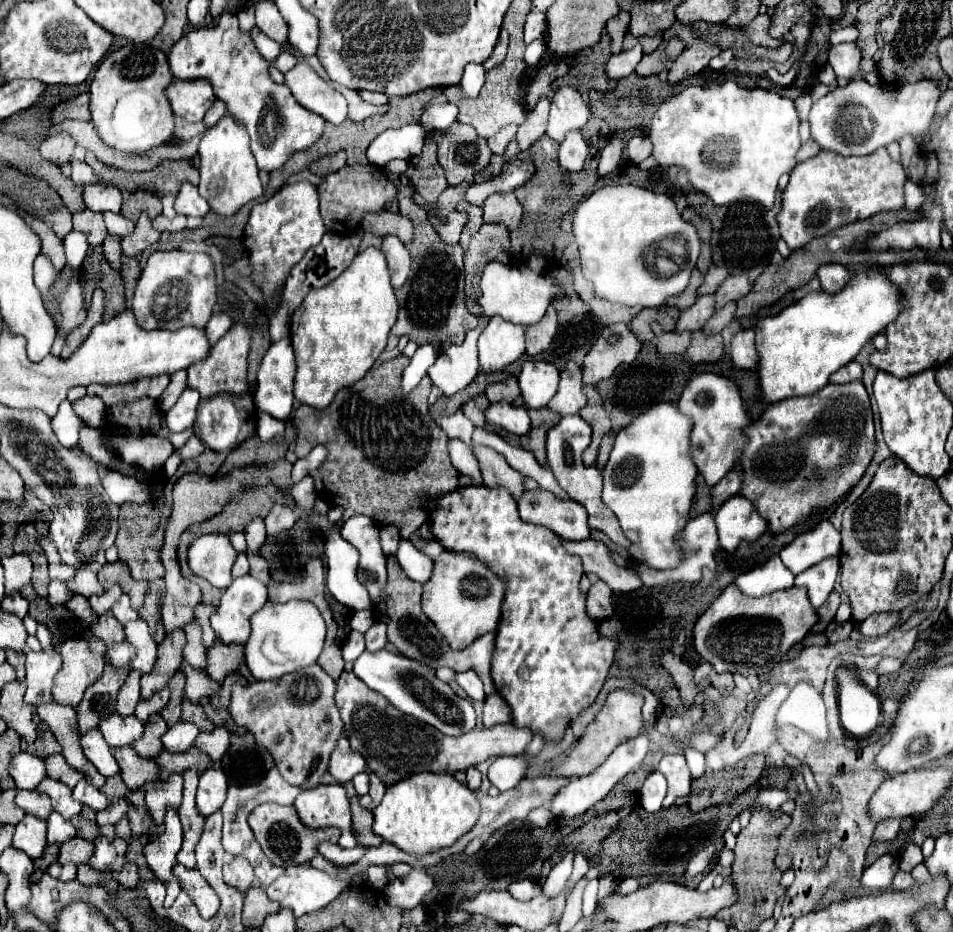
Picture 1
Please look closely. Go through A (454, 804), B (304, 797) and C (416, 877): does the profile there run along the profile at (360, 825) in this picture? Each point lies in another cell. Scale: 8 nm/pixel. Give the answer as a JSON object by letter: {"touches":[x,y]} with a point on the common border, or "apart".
{"A":{"touches":[374,831]},"B":{"touches":[351,824]},"C":"apart"}

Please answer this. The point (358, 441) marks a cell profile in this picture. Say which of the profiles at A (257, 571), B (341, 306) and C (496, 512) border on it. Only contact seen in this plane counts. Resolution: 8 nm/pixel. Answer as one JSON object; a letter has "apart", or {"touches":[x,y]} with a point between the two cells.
{"A":"apart","B":{"touches":[335,394]},"C":{"touches":[440,495]}}

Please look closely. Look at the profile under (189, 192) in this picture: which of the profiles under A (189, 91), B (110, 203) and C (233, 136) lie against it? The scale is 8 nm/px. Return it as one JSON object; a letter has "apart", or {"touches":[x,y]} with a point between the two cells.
{"A":"apart","B":"apart","C":{"touches":[204,198]}}

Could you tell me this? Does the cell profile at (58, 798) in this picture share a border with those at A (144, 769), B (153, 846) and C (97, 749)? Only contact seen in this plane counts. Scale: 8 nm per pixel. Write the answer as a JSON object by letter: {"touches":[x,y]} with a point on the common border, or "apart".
{"A":"apart","B":"apart","C":"apart"}

